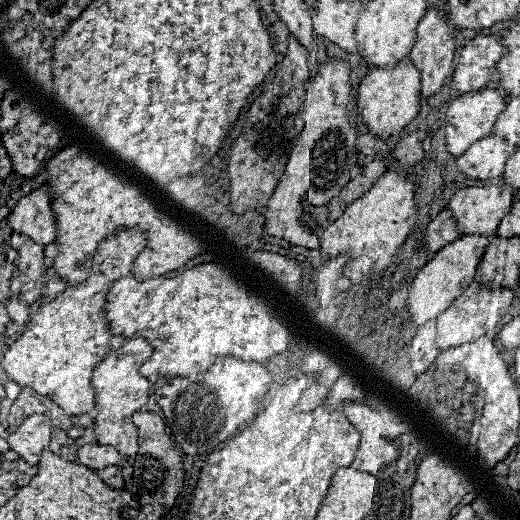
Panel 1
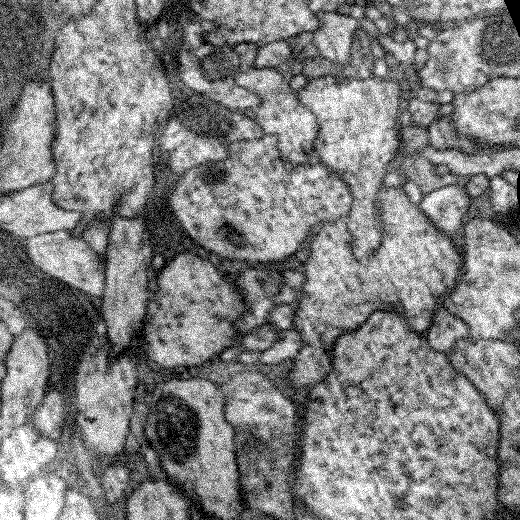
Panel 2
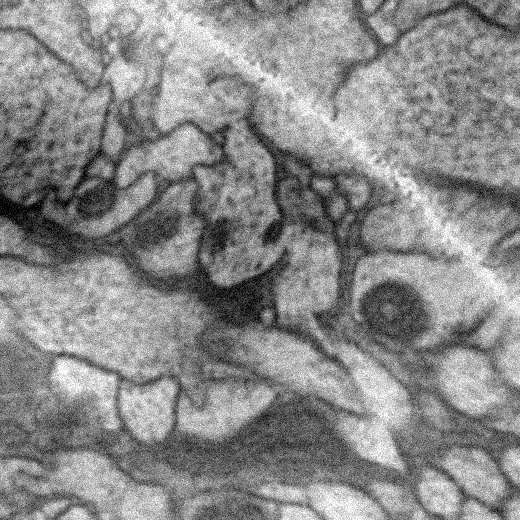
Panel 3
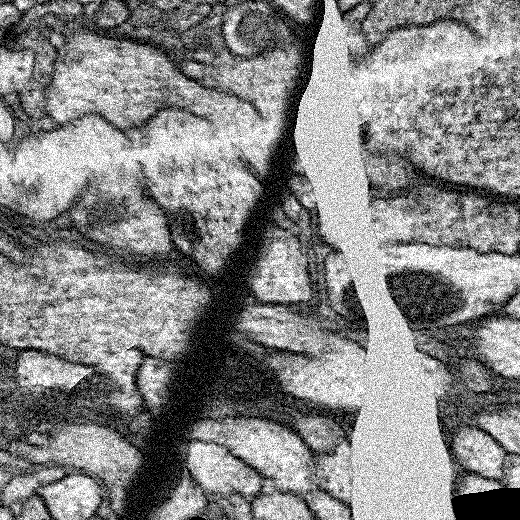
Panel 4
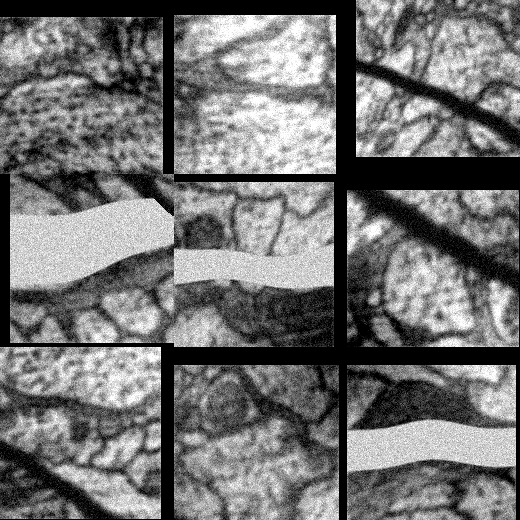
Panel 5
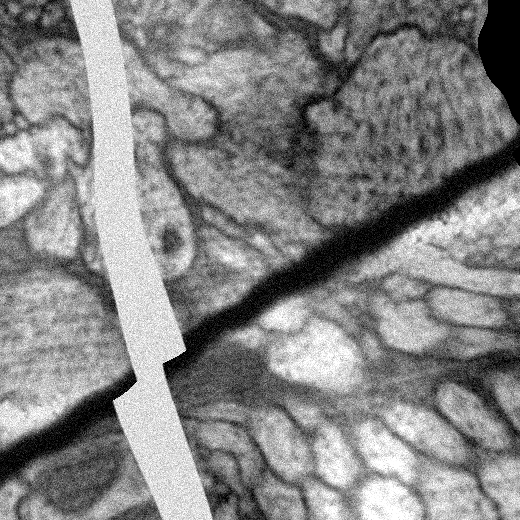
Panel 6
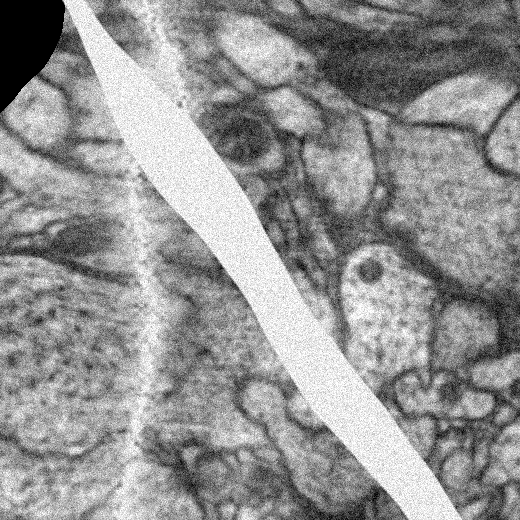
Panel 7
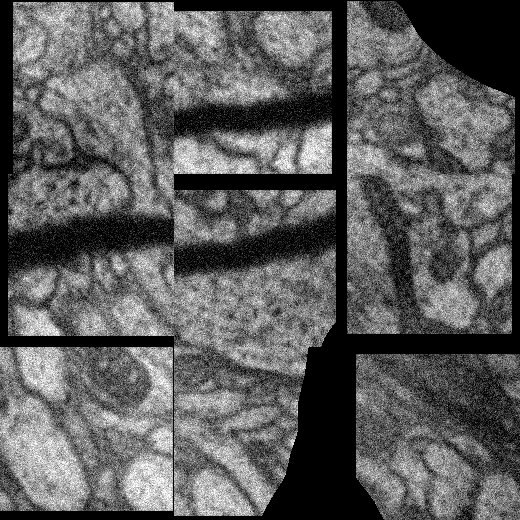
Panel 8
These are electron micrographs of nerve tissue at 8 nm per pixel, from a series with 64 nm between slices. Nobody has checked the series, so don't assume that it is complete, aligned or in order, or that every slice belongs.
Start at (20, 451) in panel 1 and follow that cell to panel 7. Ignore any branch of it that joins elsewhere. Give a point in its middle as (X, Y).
(455, 475)

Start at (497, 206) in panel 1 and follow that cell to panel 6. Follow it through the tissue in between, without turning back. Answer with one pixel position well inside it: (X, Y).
(333, 458)

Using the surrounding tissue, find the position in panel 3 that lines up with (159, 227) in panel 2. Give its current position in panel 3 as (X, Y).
(235, 304)

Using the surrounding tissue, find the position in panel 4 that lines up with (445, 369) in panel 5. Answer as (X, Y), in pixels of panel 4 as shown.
(266, 334)

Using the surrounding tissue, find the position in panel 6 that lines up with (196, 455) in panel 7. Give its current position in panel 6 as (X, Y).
(257, 37)

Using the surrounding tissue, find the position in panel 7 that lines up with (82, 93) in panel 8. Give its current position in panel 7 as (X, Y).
(355, 474)

